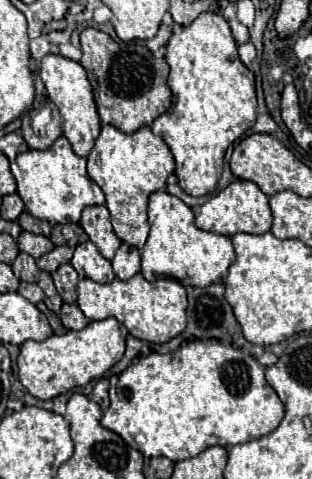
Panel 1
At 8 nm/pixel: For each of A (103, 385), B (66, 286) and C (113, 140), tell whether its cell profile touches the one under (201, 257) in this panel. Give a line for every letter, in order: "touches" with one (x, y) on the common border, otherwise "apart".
A: apart
B: apart
C: touches (147, 215)

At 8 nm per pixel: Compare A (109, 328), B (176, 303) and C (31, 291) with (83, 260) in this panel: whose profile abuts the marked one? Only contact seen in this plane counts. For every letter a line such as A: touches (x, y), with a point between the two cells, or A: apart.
A: apart
B: touches (97, 281)
C: apart

